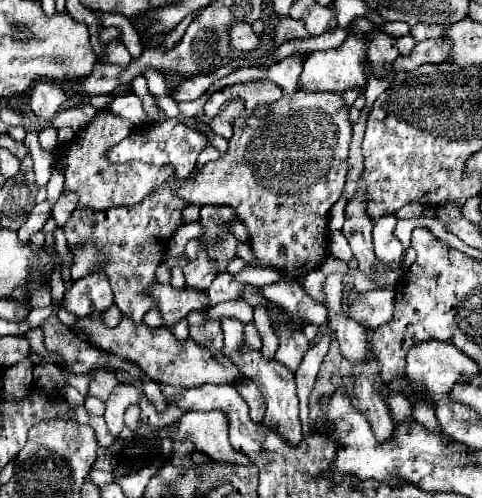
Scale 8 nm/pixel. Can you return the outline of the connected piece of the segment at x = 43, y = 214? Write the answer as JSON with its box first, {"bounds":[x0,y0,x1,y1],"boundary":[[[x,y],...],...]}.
{"bounds":[18,202,52,240],"boundary":[[[40,202],[34,206],[34,210],[30,212],[26,224],[18,230],[18,238],[20,240],[28,240],[34,232],[42,230],[42,226],[46,224],[46,220],[50,218],[50,210],[52,210],[52,204],[50,202]]]}

